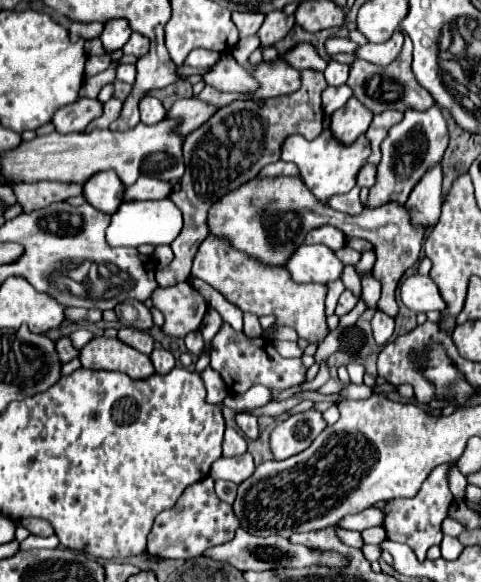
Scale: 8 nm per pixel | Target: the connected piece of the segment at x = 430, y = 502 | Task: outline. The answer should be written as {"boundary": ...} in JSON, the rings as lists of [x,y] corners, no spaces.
{"boundary":[[[446,463],[440,465],[432,471],[432,475],[424,481],[420,493],[412,499],[392,499],[392,503],[386,503],[386,507],[382,509],[386,513],[384,519],[384,529],[386,529],[386,539],[390,541],[398,541],[398,543],[406,543],[420,561],[426,559],[426,551],[432,545],[440,545],[442,541],[442,521],[448,517],[448,507],[452,505],[454,497],[450,493],[448,487],[448,473],[450,467],[454,467],[456,463]]]}

